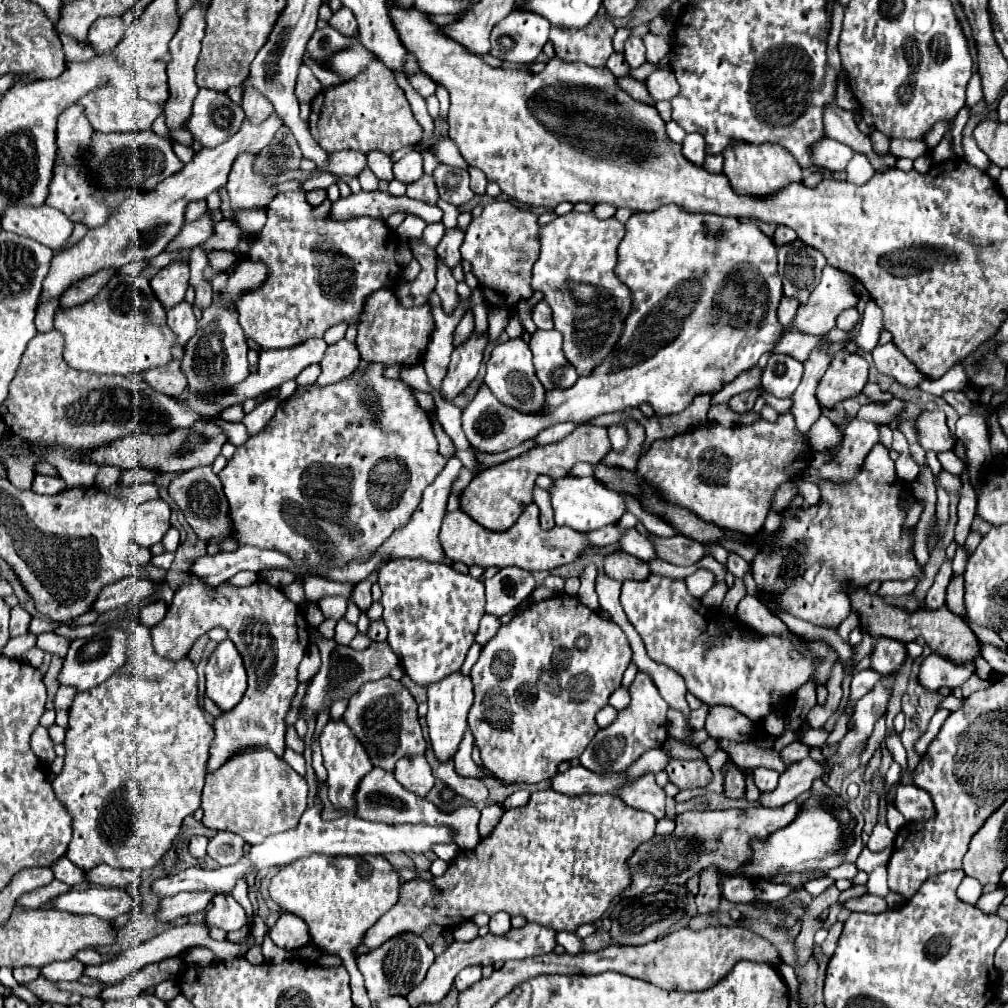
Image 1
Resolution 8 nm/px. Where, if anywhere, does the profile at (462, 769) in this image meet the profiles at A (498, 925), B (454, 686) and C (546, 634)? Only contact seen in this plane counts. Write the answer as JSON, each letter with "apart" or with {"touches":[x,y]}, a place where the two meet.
{"A":"apart","B":{"touches":[459,744]},"C":{"touches":[472,736]}}

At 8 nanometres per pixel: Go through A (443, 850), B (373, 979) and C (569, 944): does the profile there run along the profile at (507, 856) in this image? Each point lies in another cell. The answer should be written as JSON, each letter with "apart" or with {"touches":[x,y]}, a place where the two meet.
{"A":{"touches":[454,857]},"B":{"touches":[393,938]},"C":{"touches":[566,931]}}

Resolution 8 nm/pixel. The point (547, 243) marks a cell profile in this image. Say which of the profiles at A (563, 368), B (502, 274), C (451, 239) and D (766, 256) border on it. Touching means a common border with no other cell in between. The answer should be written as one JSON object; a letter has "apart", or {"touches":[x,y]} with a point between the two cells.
{"A":{"touches":[564,352]},"B":{"touches":[536,260]},"C":"apart","D":{"touches":[630,303]}}

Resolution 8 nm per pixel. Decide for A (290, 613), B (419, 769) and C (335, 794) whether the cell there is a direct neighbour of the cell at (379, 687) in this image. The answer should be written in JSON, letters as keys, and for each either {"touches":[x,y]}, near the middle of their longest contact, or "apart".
{"A":"apart","B":{"touches":[407,756]},"C":{"touches":[359,740]}}

